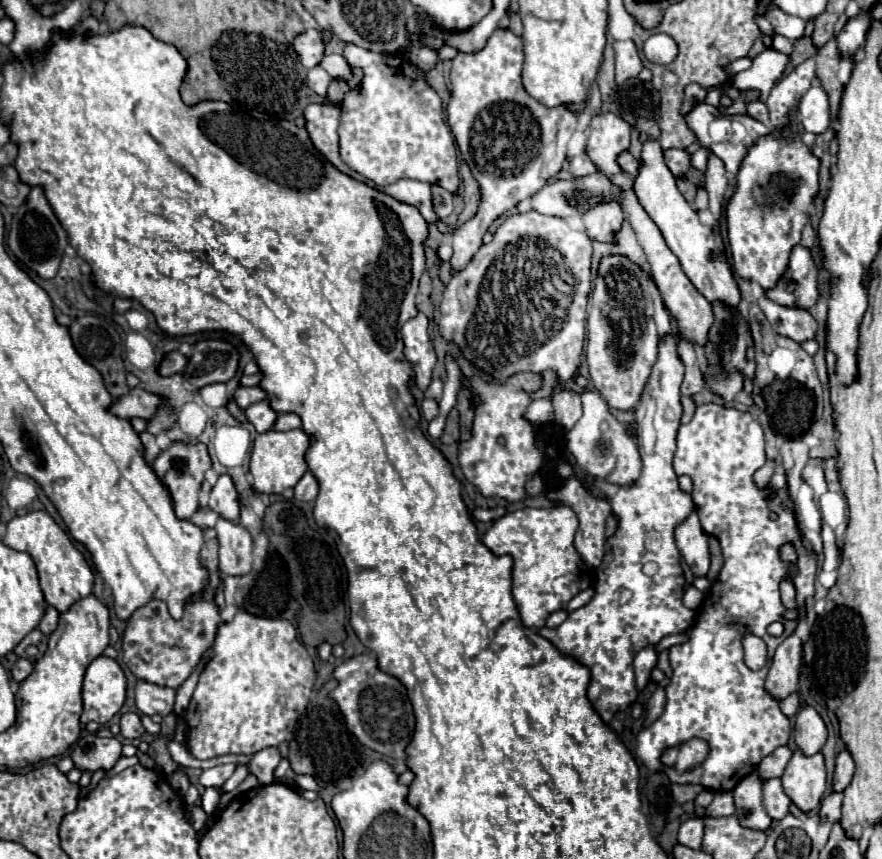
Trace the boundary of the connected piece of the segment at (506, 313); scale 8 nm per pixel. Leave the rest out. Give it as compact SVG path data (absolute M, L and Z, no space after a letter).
M535 210L509 216L493 234L491 244L481 246L473 260L463 270L455 270L451 282L445 286L439 306L441 336L455 344L473 366L493 378L507 380L519 372L553 370L557 374L553 394L565 390L567 382L573 382L581 368L587 320L585 308L591 292L591 254L589 236L573 230L561 218L543 216Z

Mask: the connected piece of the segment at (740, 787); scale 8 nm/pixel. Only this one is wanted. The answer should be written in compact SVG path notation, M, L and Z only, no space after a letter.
M753 770L733 788L735 818L743 828L765 832L773 824L763 806L763 784L765 780L759 776L757 770Z

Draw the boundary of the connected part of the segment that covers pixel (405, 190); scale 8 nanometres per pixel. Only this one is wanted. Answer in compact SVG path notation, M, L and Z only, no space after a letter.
M401 178L389 186L383 186L379 188L381 192L401 200L401 202L407 202L407 204L413 204L419 208L421 216L425 218L427 224L435 224L437 216L433 212L433 202L431 202L431 186L425 184L425 182L419 182L419 180L413 180L413 178Z

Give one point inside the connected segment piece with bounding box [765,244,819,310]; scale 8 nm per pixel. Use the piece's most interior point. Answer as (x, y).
(798, 285)

